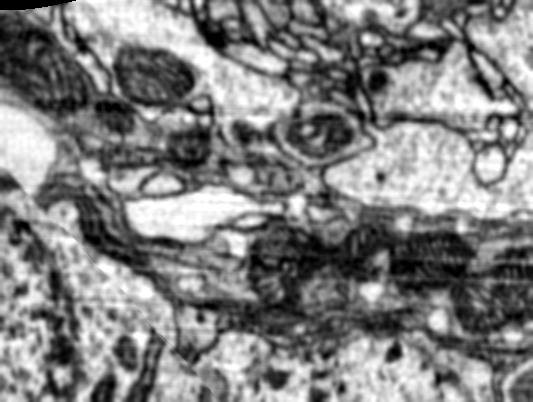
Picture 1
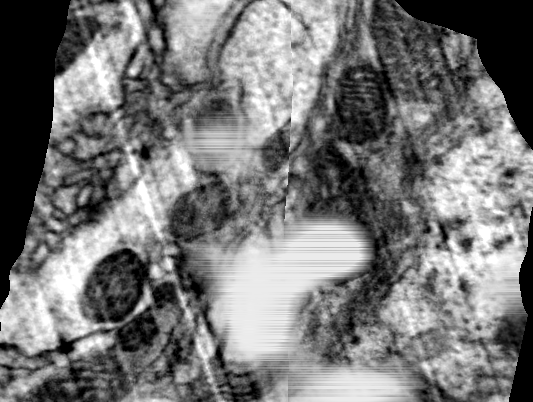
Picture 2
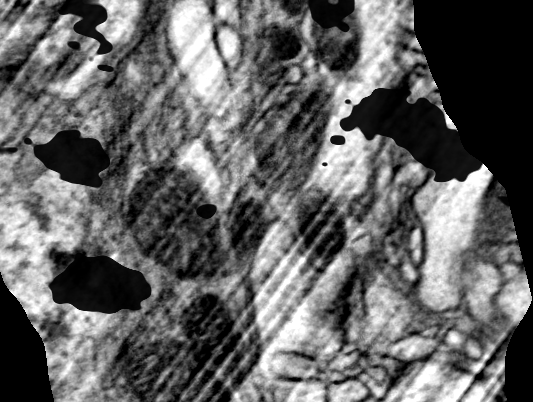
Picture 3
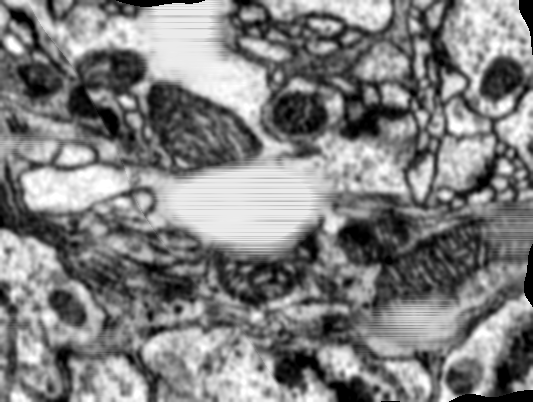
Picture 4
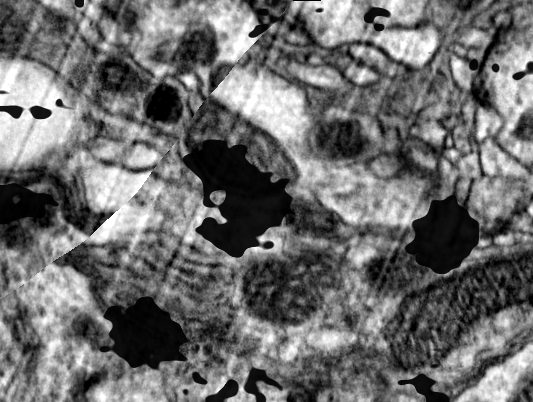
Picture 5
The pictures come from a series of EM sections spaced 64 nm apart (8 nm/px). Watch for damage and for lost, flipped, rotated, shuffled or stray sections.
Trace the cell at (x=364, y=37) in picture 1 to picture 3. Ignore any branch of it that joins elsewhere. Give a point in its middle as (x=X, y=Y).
(x=413, y=243)

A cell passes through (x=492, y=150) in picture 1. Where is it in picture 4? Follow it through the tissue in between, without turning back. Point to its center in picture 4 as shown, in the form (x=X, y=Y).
(x=421, y=172)

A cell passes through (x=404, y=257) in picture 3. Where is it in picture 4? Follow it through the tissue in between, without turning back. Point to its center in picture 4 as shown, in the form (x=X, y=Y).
(x=348, y=37)

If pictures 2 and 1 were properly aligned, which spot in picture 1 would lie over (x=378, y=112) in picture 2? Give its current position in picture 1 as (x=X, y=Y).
(x=425, y=279)

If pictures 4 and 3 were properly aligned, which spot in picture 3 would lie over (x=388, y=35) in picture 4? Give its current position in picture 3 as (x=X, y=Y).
(x=414, y=311)

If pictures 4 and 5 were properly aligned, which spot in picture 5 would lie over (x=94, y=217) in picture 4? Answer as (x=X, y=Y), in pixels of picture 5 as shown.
(x=133, y=250)

